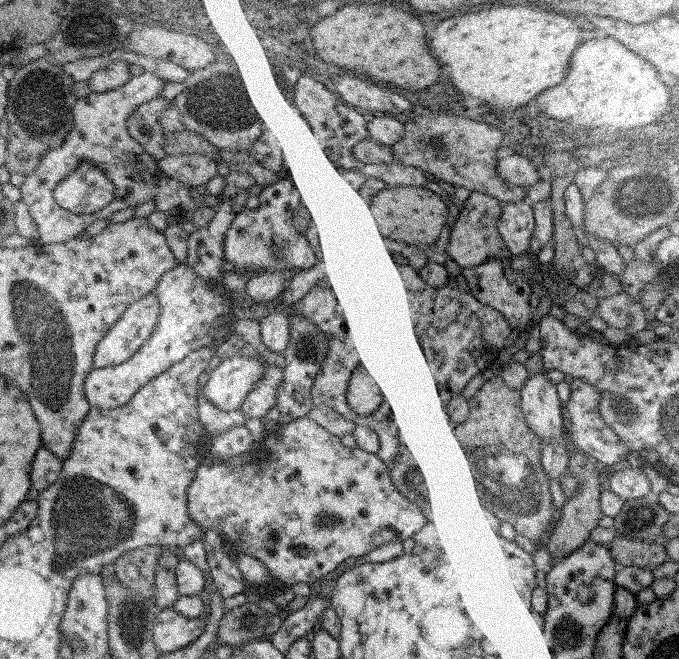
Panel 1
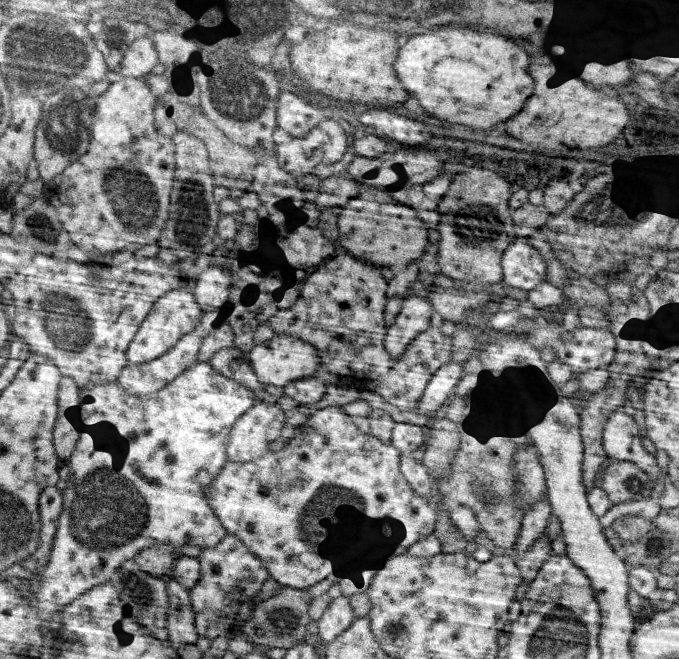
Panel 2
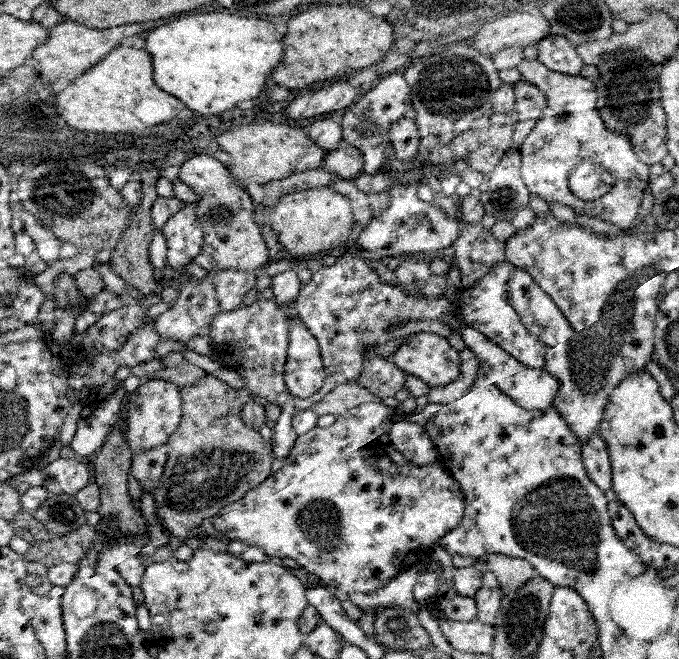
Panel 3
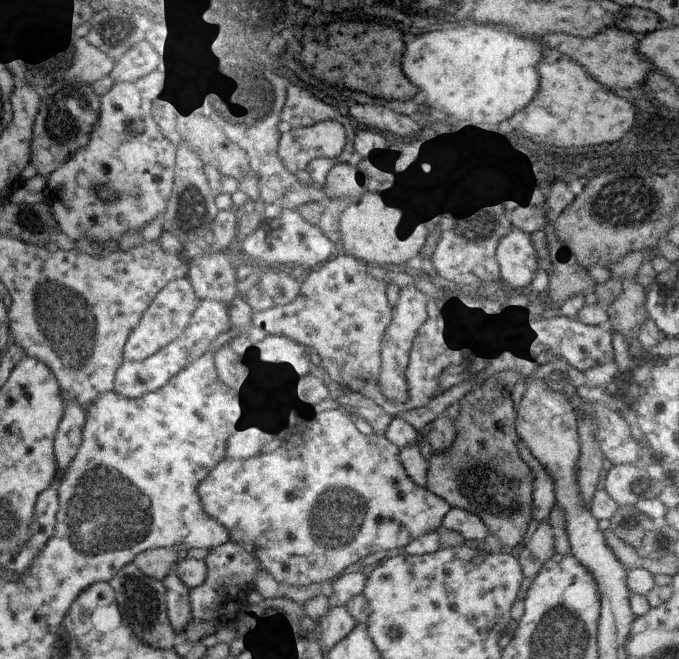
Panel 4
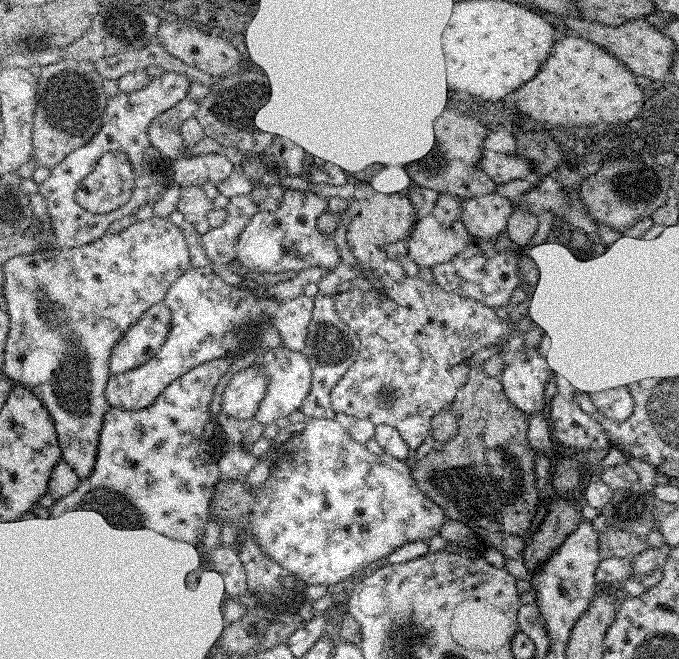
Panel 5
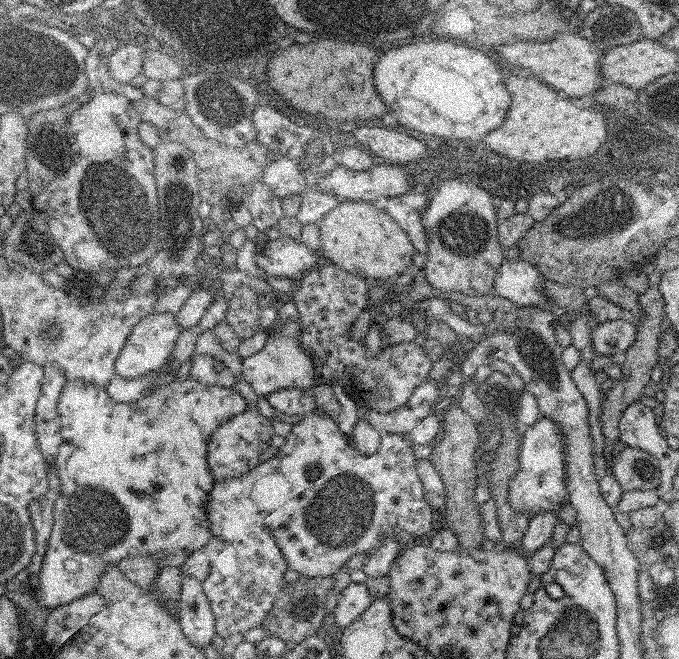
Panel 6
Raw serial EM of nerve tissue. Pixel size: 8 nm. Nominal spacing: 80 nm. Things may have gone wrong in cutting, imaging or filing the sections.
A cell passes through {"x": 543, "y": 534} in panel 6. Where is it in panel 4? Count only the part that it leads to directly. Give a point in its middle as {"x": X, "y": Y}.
{"x": 544, "y": 501}

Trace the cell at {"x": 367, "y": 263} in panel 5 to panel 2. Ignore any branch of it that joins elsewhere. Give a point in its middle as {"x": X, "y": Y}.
{"x": 374, "y": 227}

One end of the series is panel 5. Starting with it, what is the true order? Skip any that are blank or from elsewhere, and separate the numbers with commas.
5, 1, 3, 4, 2, 6

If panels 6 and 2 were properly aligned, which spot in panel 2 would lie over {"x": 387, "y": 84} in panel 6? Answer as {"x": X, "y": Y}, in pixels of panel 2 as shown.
{"x": 401, "y": 73}

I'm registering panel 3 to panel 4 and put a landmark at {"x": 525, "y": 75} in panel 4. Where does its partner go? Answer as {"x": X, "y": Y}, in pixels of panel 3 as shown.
{"x": 169, "y": 66}

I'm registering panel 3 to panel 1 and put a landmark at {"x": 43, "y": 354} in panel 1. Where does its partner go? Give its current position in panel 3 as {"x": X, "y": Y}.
{"x": 601, "y": 354}

